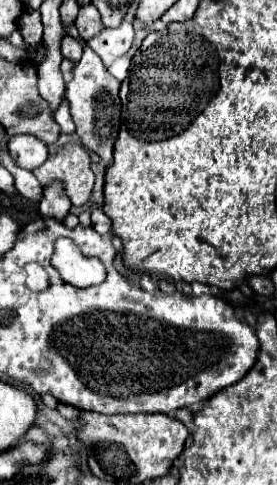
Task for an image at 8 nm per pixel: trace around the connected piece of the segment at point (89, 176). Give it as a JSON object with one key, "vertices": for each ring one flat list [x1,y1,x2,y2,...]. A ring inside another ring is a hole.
{"vertices":[[77,141,63,143,59,151,49,153,45,165,37,167,33,175,37,177,41,187,47,187,53,181,61,181,65,195,75,207,81,207,89,201,95,179,89,153]]}

